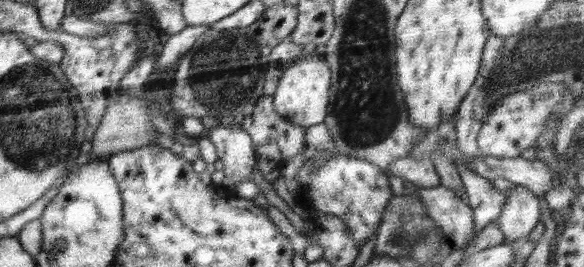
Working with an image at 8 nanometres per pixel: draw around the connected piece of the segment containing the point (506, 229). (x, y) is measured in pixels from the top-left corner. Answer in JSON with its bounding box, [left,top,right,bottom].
[496,185,539,243]

